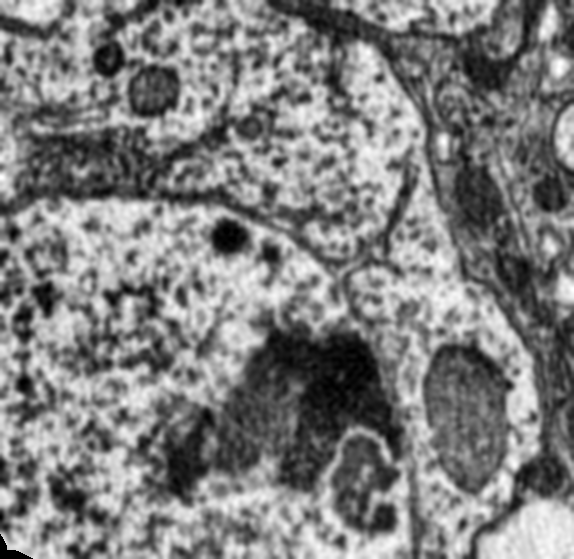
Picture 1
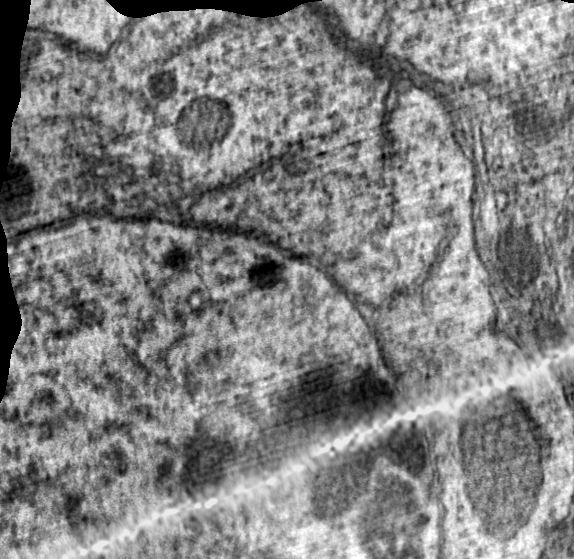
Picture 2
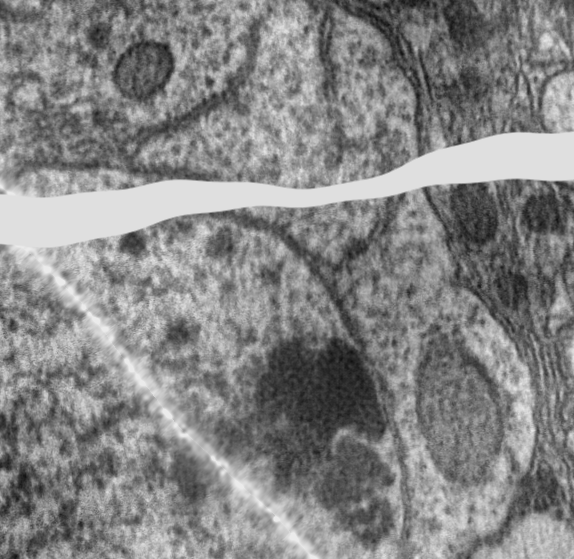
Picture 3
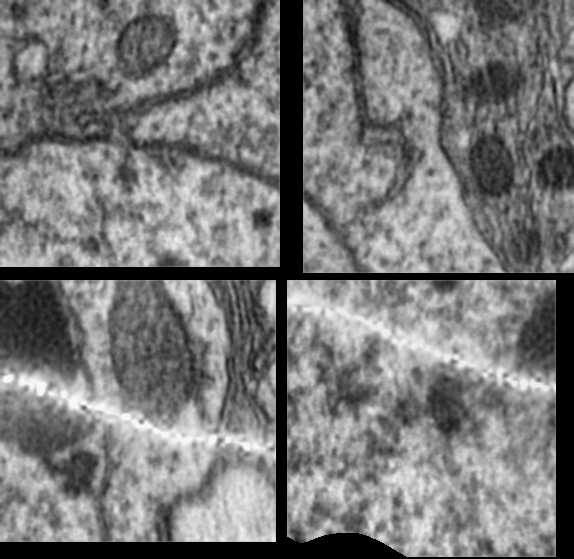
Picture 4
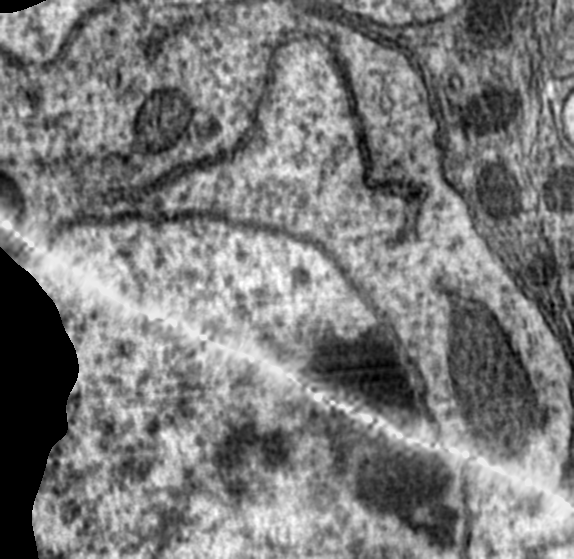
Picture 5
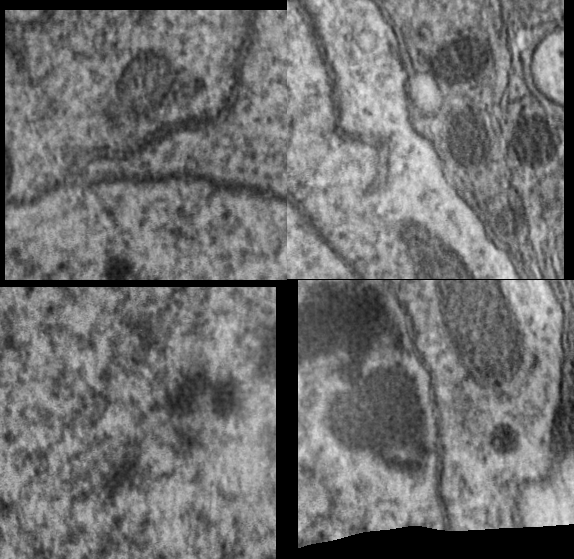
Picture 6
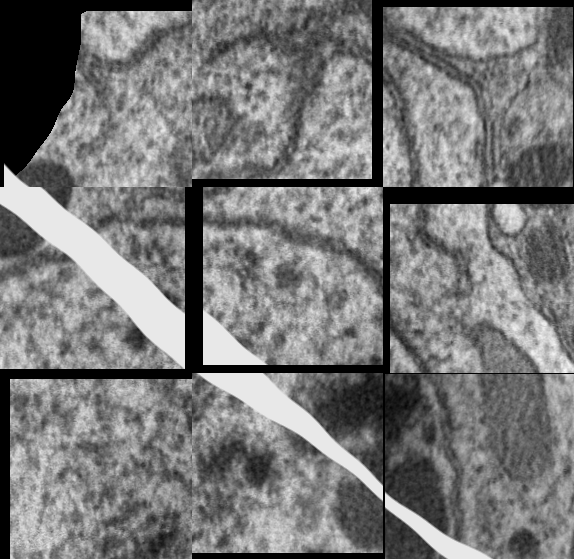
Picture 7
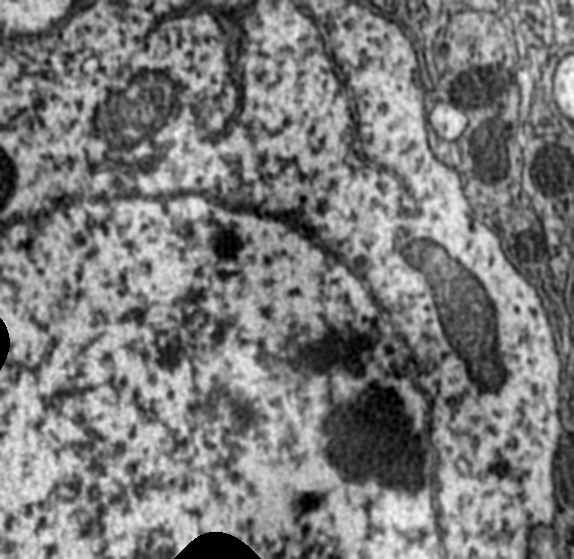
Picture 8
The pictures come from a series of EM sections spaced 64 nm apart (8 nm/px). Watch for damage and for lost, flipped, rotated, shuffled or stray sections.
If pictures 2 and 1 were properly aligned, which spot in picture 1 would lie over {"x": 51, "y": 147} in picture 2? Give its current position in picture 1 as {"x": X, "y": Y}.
{"x": 3, "y": 131}

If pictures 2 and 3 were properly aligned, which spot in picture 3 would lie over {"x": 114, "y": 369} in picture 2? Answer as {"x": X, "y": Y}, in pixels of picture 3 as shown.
{"x": 96, "y": 364}

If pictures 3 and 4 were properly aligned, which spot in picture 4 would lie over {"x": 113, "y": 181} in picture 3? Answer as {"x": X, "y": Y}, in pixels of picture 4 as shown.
{"x": 112, "y": 154}

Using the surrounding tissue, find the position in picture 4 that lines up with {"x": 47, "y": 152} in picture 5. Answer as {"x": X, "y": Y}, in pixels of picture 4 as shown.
{"x": 24, "y": 67}

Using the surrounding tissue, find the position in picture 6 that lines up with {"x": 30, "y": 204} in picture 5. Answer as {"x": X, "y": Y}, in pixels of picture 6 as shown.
{"x": 16, "y": 161}

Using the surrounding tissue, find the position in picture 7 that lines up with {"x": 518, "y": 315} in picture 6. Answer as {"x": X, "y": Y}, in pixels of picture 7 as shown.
{"x": 557, "y": 419}

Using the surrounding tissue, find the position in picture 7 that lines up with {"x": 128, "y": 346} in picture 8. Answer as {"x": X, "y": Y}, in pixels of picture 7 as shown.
{"x": 156, "y": 409}

